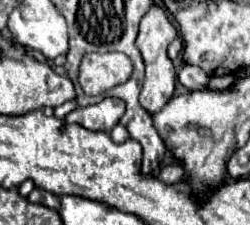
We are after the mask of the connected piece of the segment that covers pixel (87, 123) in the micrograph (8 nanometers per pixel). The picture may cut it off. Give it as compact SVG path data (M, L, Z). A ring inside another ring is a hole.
M103 99L89 107L77 107L73 113L69 113L63 119L63 123L65 125L77 123L91 131L109 133L119 123L123 113L125 113L125 103L121 99Z

